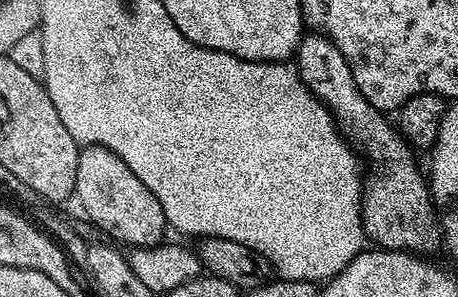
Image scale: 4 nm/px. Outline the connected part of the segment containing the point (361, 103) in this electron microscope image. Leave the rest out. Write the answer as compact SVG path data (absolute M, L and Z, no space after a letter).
M315 31L309 32L301 37L300 46L294 54L294 64L300 71L300 81L308 85L309 91L322 102L332 113L336 120L336 127L344 134L345 138L361 154L365 153L370 160L376 164L376 170L372 173L372 178L367 178L362 189L360 198L360 218L364 224L365 238L373 246L381 249L396 249L399 253L415 253L417 255L430 255L436 248L442 245L442 226L438 216L438 210L432 200L429 182L420 174L420 169L416 166L413 150L407 141L400 136L397 126L391 120L388 121L383 112L375 109L368 100L358 91L354 83L354 75L350 71L350 63L342 59L342 51L329 37L323 33Z

